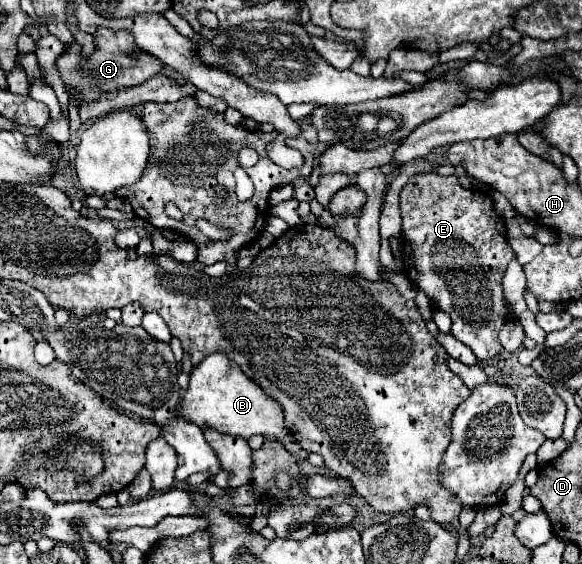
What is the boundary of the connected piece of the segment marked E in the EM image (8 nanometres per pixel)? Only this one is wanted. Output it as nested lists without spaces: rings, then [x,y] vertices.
[[[435,171],[421,173],[409,179],[401,189],[401,235],[405,243],[405,271],[407,277],[427,293],[429,301],[451,315],[451,333],[471,347],[479,361],[489,361],[497,357],[503,347],[499,343],[501,327],[511,319],[509,307],[503,297],[501,279],[507,271],[509,261],[515,257],[511,245],[505,237],[505,221],[493,209],[493,199],[489,193],[479,193],[459,185],[457,177],[443,177]]]

